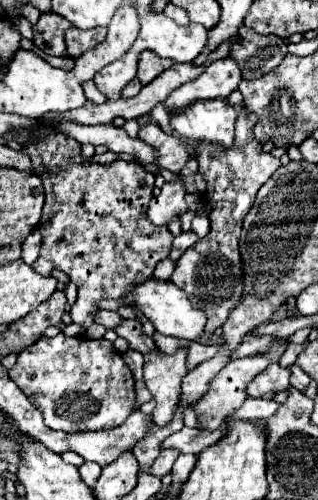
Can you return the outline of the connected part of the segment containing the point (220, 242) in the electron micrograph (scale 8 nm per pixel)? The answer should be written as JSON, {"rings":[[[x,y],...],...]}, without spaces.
{"rings":[[[241,109],[235,123],[235,145],[231,145],[231,149],[211,149],[211,145],[203,145],[203,141],[195,145],[199,173],[207,181],[205,203],[211,205],[211,231],[205,239],[199,239],[183,253],[183,257],[177,261],[175,273],[171,275],[171,281],[187,293],[191,305],[205,311],[205,333],[219,329],[227,321],[231,309],[239,305],[239,297],[243,293],[243,267],[239,257],[239,233],[243,217],[249,213],[259,187],[281,165],[279,159],[265,153],[263,145],[255,139],[253,127],[257,119],[253,113]]]}

